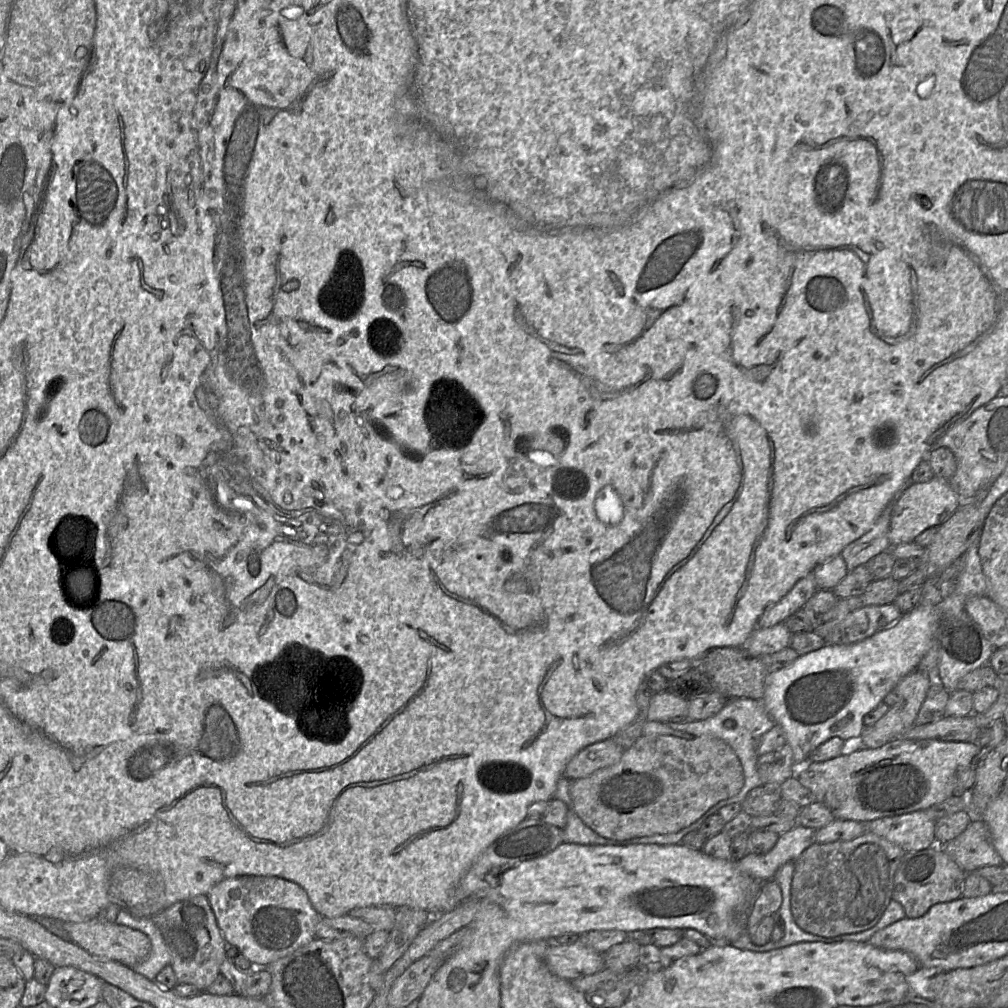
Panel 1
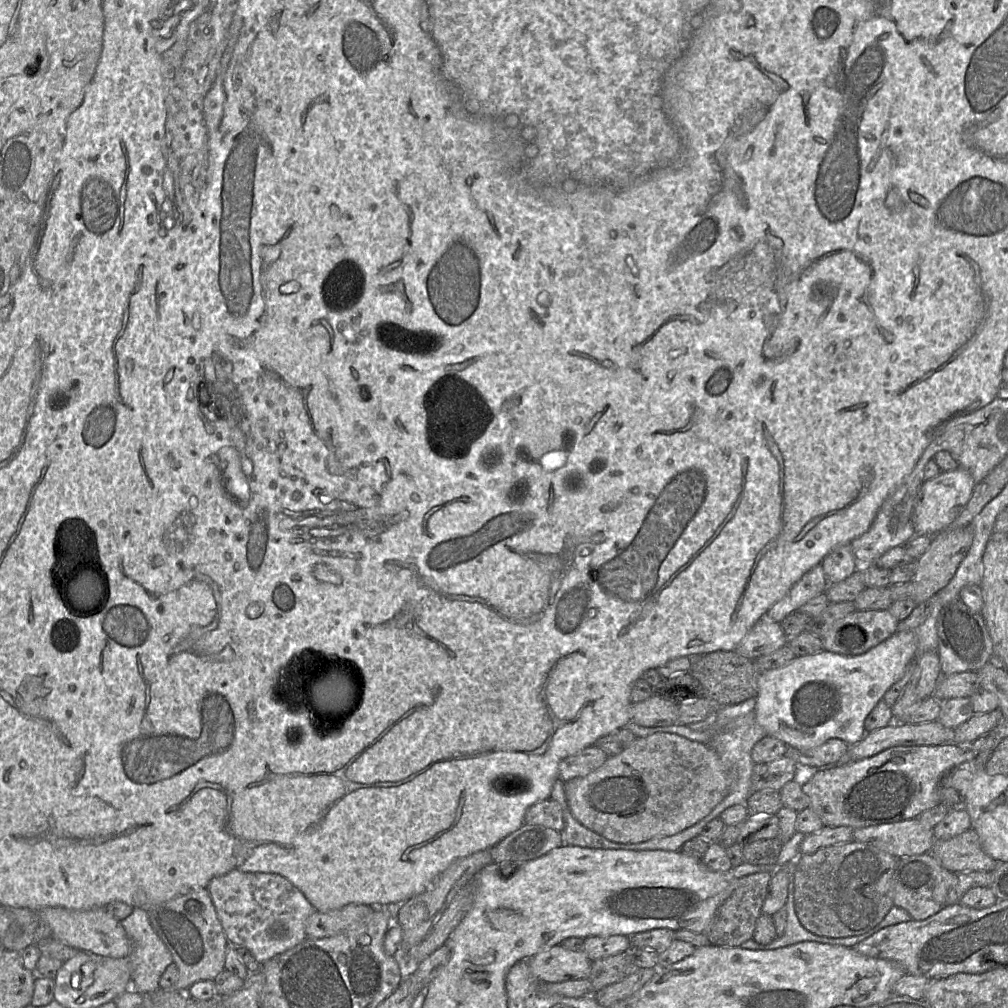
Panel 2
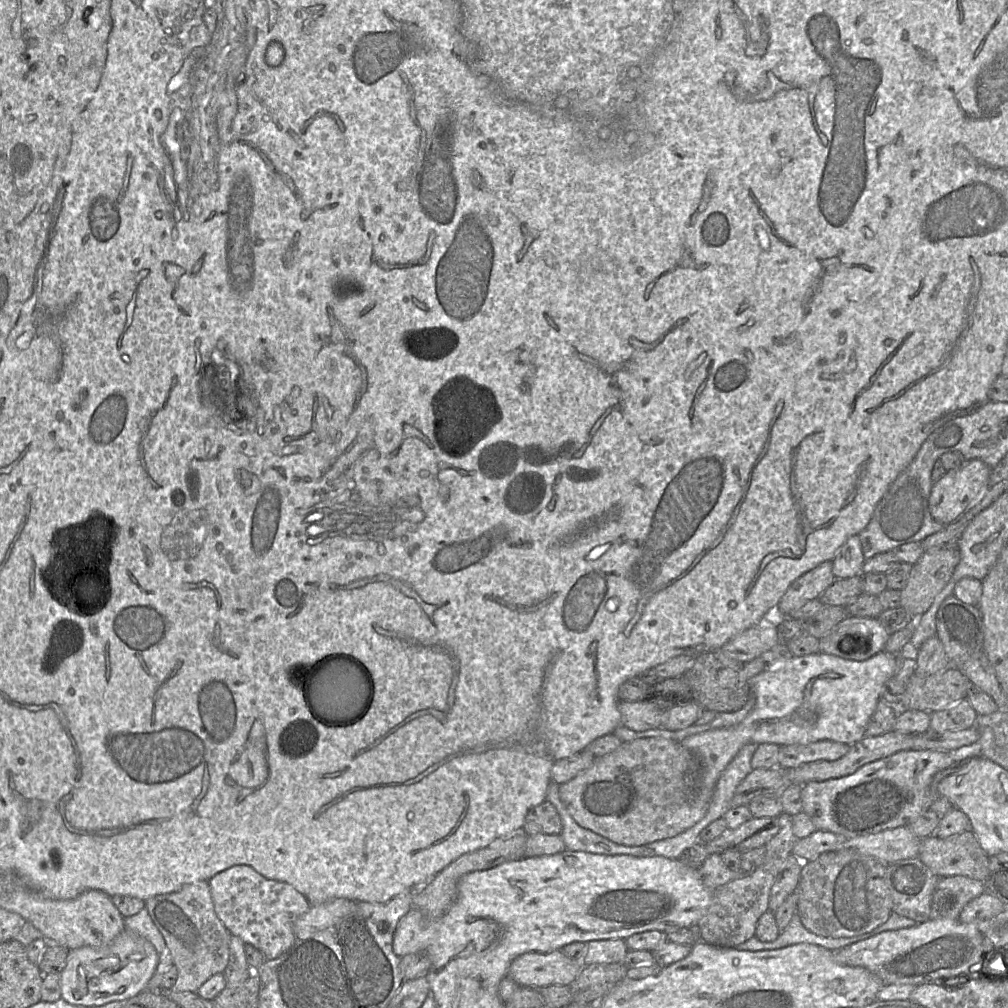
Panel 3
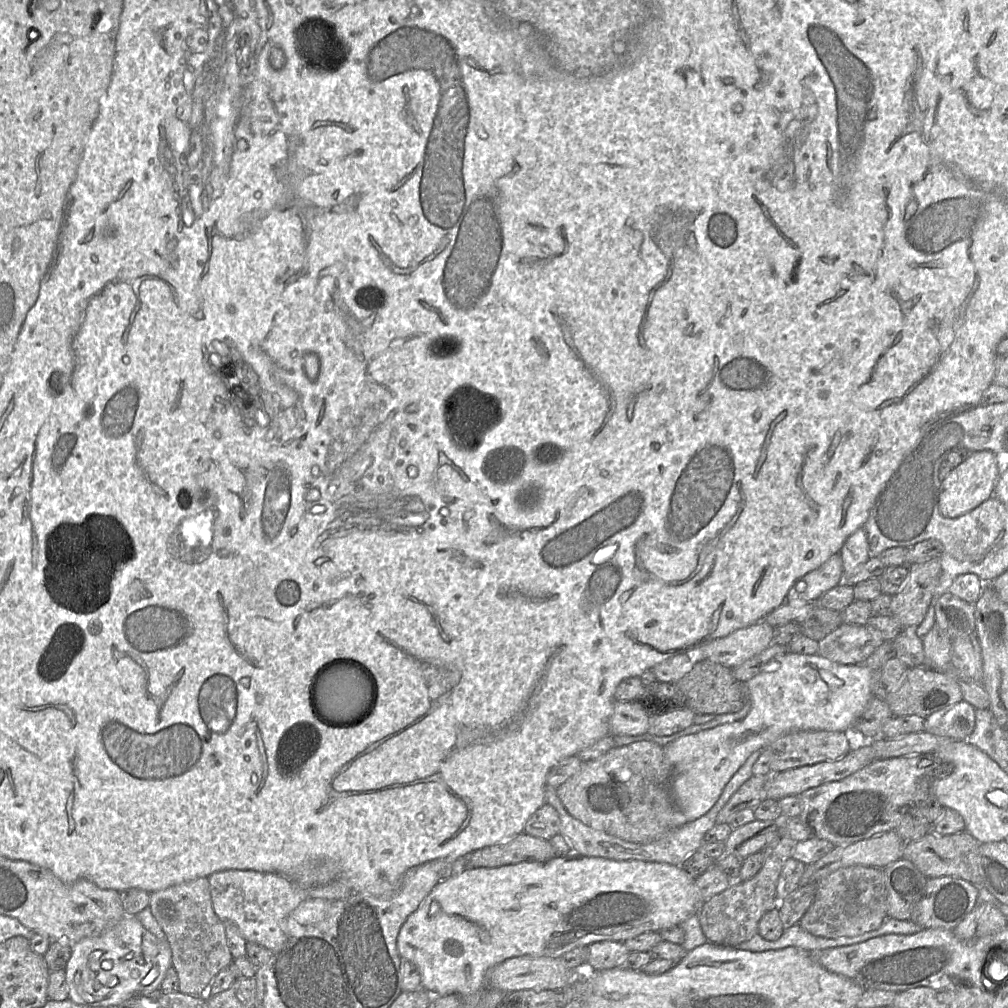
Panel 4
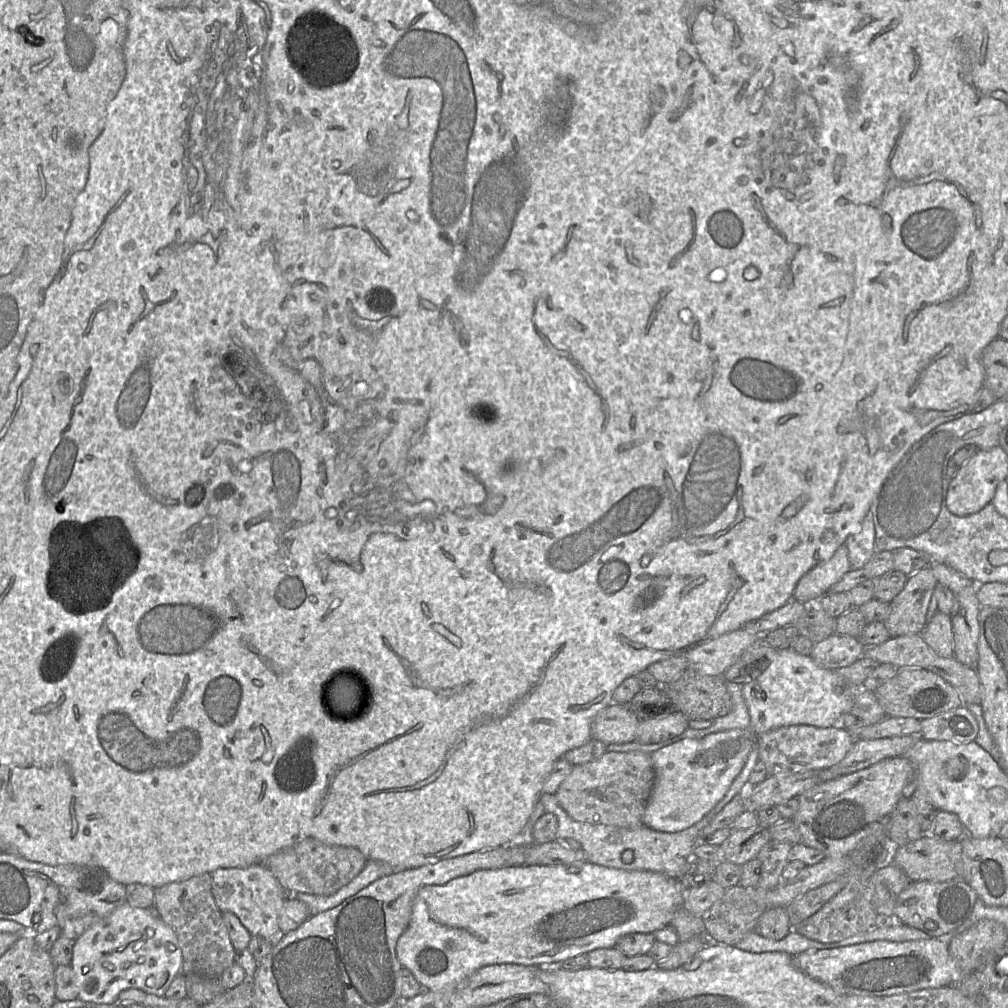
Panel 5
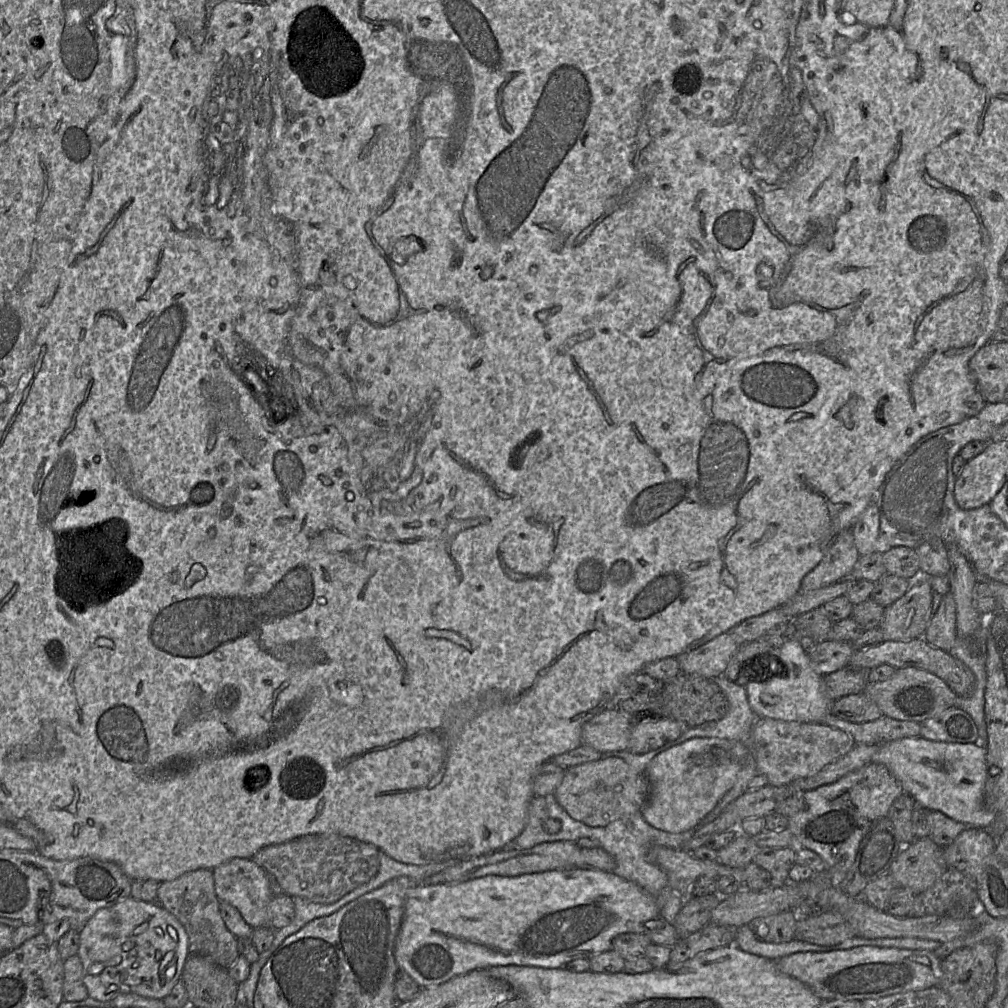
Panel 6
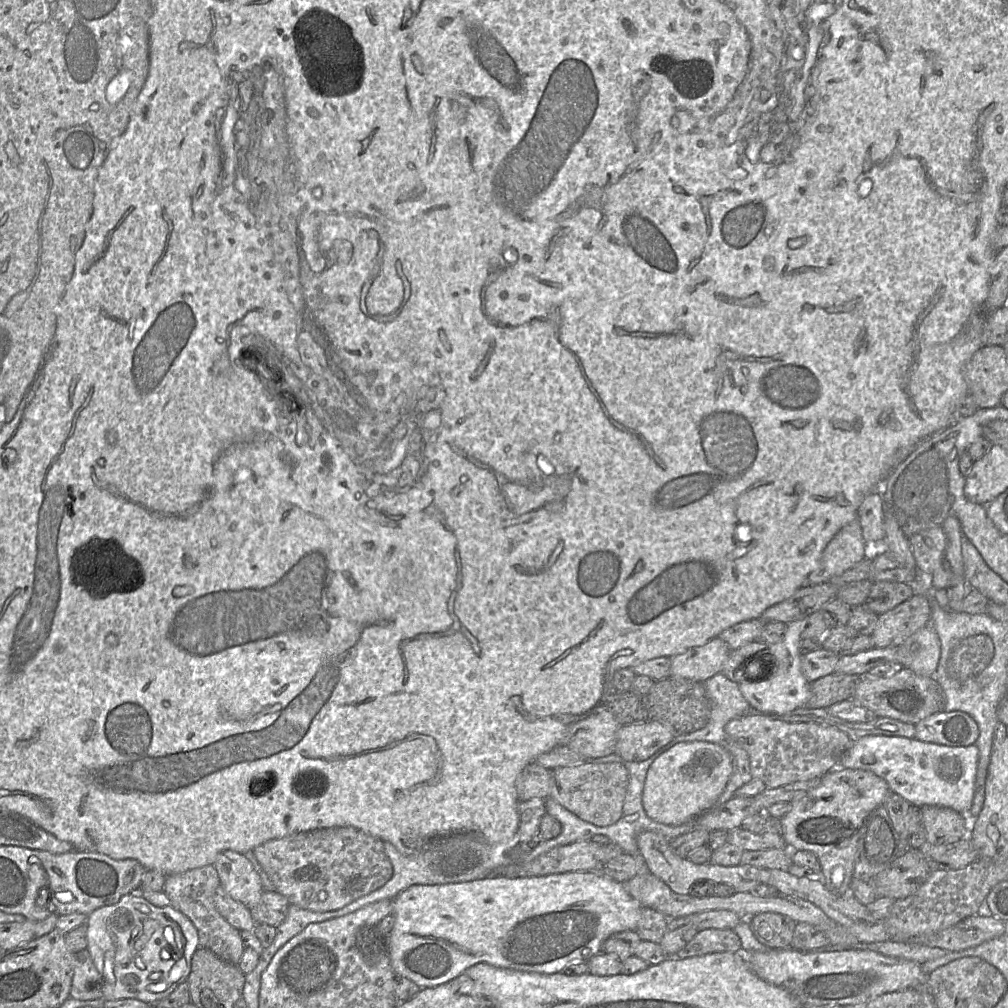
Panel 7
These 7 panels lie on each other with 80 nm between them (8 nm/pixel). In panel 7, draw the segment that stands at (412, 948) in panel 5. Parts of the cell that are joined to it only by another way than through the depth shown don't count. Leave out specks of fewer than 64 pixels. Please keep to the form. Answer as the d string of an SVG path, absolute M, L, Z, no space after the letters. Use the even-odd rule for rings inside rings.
M567 872L522 878L497 876L460 883L413 885L393 899L393 907L394 927L389 938L391 966L395 974L410 979L420 988L436 987L450 982L463 974L466 969L478 963L485 963L498 968L541 974L562 972L571 963L588 962L593 956L602 953L603 942L612 934L627 930L635 931L642 909L642 905L628 893L623 883L600 874L600 872Z

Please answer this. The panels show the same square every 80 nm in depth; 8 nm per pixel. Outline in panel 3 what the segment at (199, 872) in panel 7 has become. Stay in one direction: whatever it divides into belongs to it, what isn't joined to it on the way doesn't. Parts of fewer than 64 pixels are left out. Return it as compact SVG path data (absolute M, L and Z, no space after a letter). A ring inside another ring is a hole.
M199 881L178 891L151 897L146 901L150 917L162 934L178 969L170 992L197 992L211 976L223 973L229 963L230 933L218 918L209 883Z

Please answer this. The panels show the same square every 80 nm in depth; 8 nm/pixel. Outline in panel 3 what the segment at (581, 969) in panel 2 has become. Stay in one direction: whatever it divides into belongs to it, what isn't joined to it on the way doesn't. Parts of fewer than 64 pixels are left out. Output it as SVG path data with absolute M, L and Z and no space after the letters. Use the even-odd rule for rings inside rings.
M561 950L528 952L510 963L506 976L523 987L565 986L572 984L582 967L582 962L575 962Z

